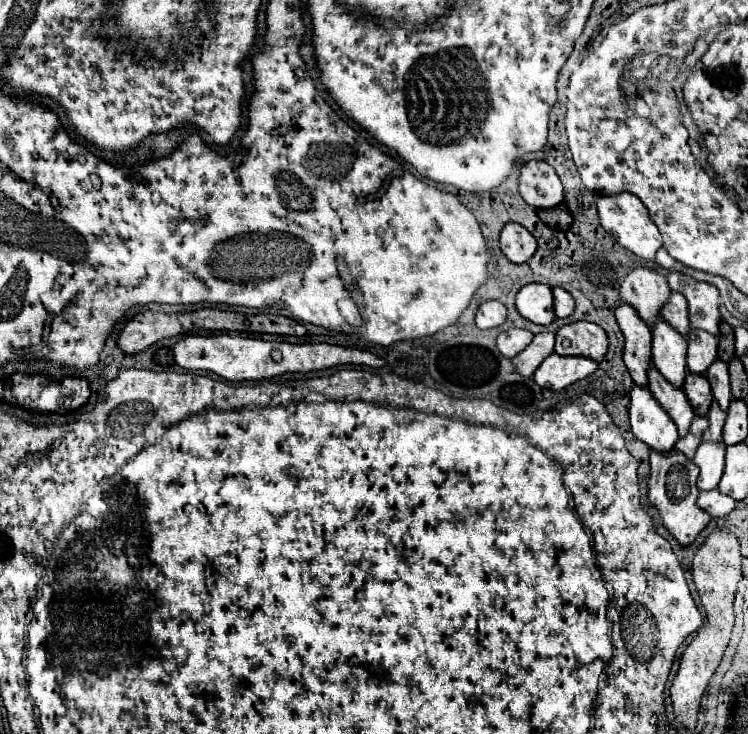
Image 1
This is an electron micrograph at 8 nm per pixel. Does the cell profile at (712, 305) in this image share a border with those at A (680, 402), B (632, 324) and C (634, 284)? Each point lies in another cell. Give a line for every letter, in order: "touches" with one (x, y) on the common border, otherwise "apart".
A: apart
B: apart
C: touches (668, 284)

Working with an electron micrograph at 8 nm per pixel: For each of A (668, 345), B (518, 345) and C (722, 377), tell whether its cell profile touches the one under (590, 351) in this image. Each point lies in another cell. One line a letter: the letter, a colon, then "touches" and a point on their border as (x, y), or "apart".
A: apart
B: apart
C: apart

